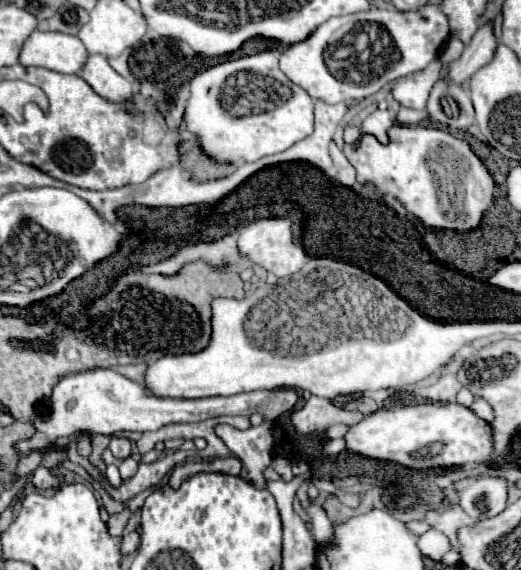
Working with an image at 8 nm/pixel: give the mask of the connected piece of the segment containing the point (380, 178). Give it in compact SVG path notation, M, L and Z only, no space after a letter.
M395 124L387 136L387 144L381 144L369 134L363 134L355 148L353 144L345 144L343 152L357 170L357 182L375 184L381 194L395 200L427 228L455 232L475 230L493 202L495 182L469 142L431 126Z

